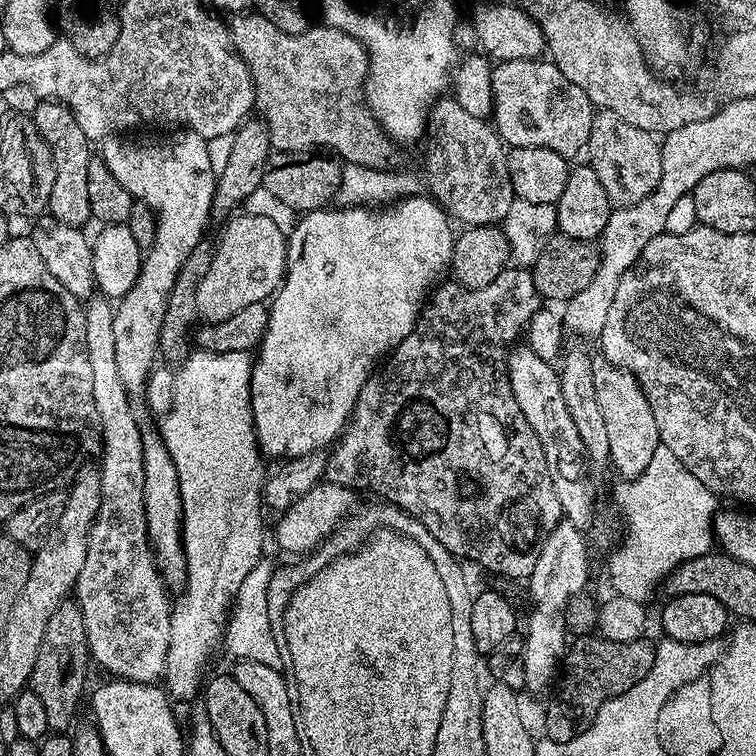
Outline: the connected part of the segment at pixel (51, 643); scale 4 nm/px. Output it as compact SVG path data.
M69 598L62 601L58 610L50 614L50 622L46 622L46 635L42 637L42 647L38 649L38 659L34 661L30 681L30 690L38 694L46 709L46 722L53 733L64 734L69 731L67 728L76 716L76 707L84 692L88 668L90 669L90 657L86 622L82 618L80 605L75 599Z

